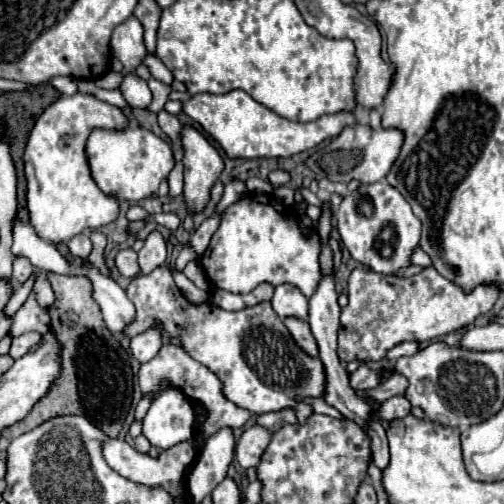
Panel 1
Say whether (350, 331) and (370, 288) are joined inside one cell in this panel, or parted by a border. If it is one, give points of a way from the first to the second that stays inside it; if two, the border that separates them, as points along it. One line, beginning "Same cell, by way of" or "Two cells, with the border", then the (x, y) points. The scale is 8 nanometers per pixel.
Same cell, by way of (365, 311)

